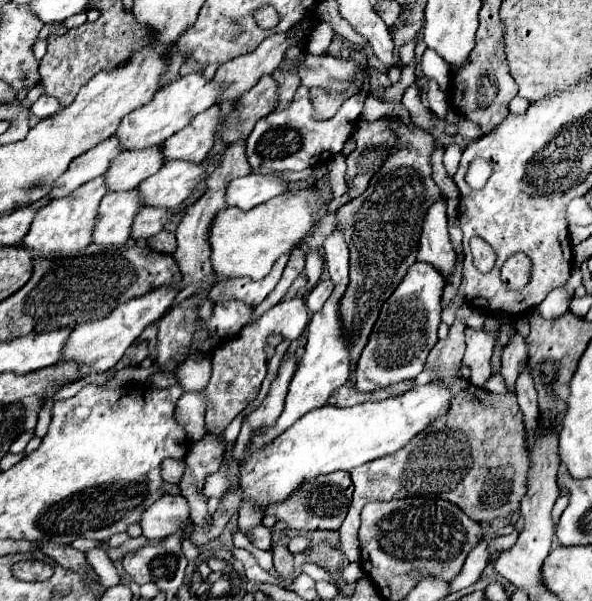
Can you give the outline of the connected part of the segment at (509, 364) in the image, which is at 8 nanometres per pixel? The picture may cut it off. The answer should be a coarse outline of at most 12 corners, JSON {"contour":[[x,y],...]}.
{"contour":[[510,338],[502,352],[506,388],[514,390],[518,376],[526,368],[524,338]]}

